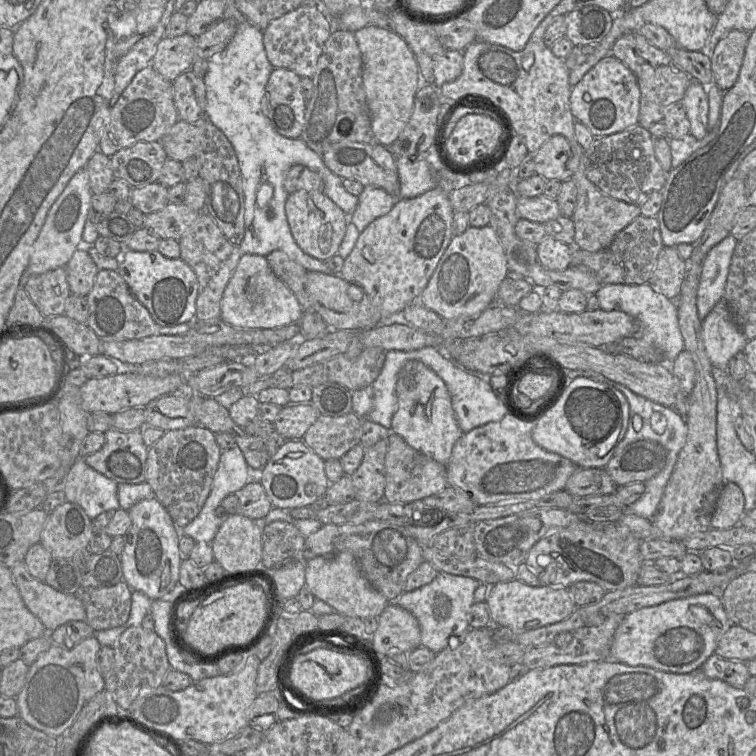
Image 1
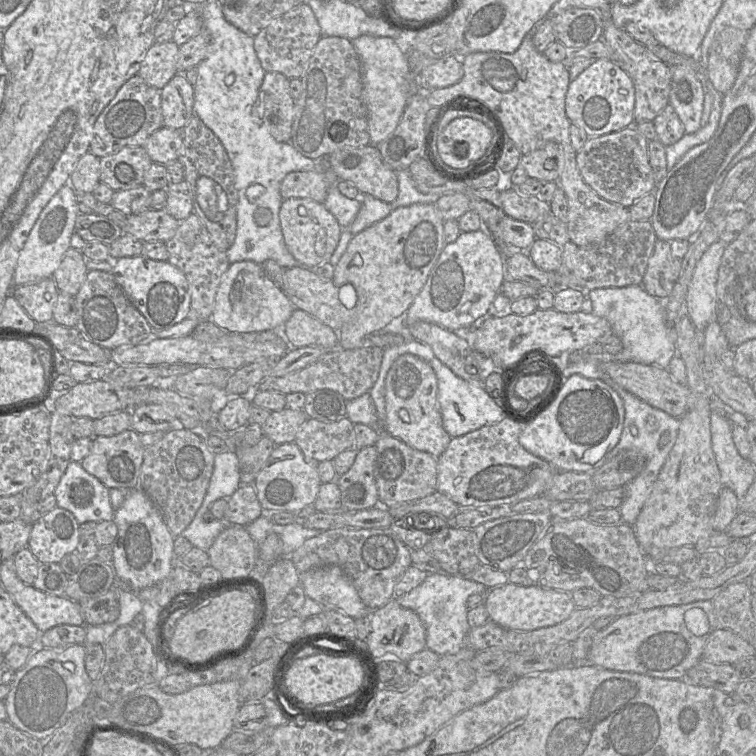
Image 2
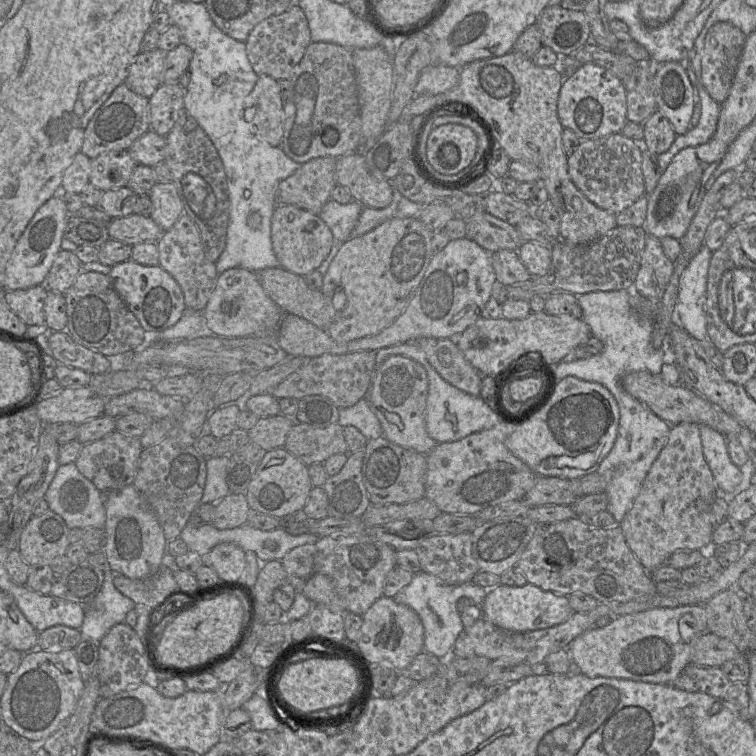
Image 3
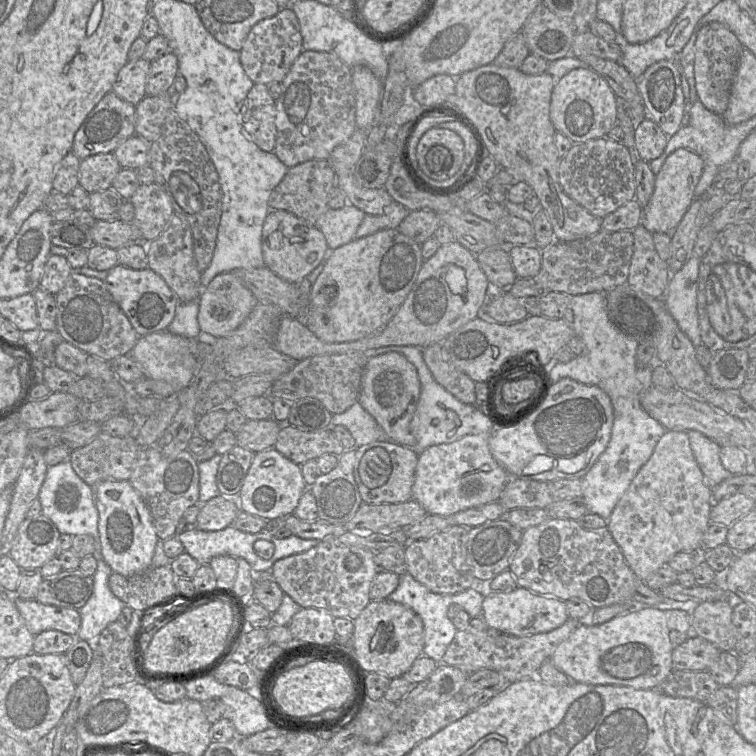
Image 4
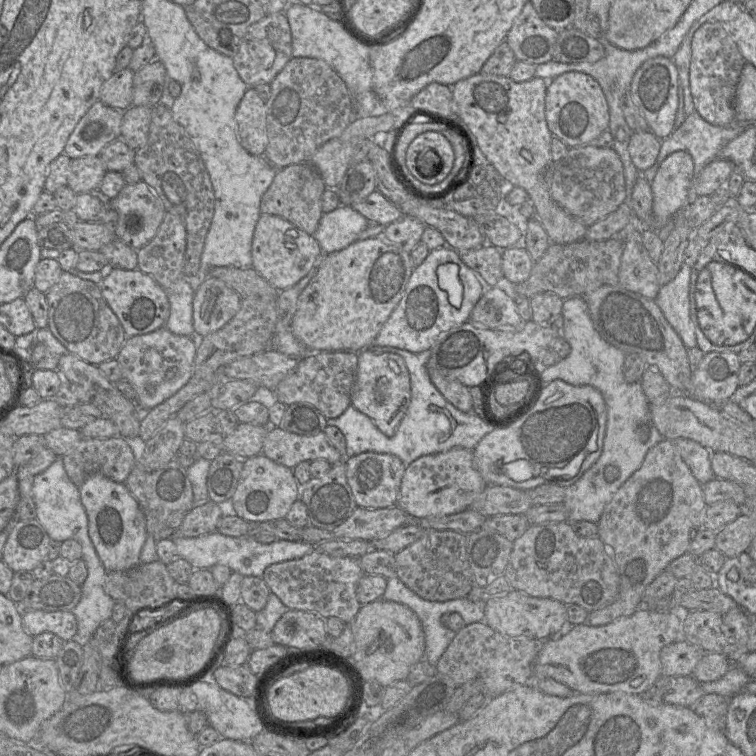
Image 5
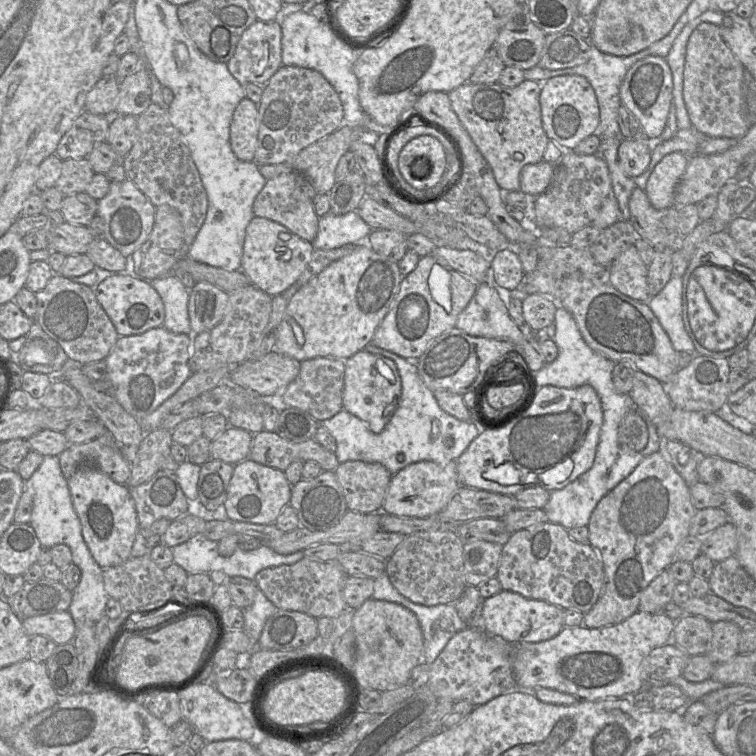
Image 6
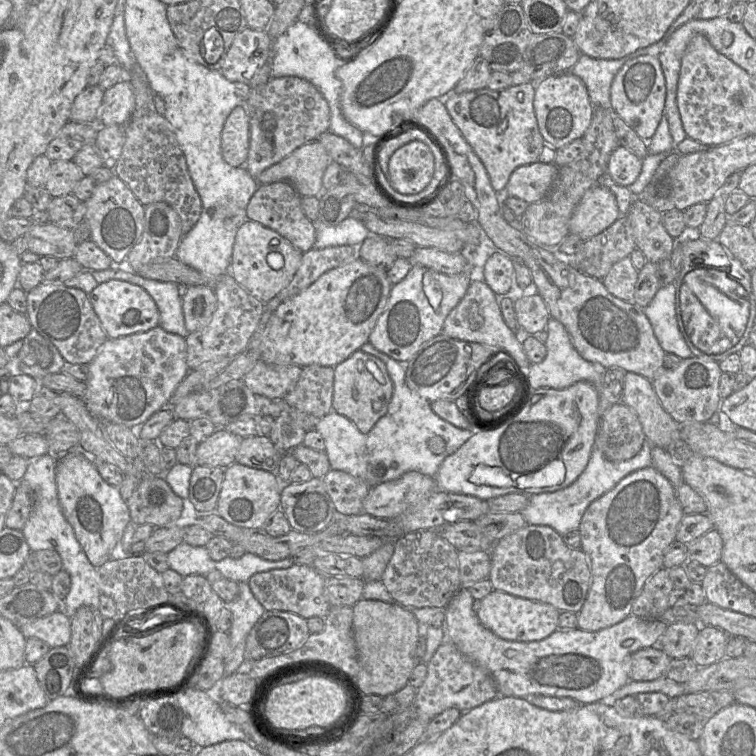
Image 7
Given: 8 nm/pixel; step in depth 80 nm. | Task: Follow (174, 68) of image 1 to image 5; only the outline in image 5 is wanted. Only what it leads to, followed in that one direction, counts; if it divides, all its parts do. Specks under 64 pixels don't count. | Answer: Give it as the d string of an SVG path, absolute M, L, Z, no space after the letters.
M128 67L114 72L101 87L99 101L105 105L125 111L132 106L134 72Z

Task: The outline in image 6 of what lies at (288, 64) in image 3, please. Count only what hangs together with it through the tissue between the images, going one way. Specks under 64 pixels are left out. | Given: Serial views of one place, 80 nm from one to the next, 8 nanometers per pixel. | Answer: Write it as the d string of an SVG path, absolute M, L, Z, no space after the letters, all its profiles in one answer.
M278 20L255 21L241 35L236 50L227 67L231 75L241 84L265 85L282 65L282 28Z

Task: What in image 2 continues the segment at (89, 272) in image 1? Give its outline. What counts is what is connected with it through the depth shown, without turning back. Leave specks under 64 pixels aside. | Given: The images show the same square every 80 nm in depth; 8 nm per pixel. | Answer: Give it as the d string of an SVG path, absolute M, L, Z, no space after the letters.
M69 248L52 277L60 293L75 296L84 283L87 273L86 258L82 252Z

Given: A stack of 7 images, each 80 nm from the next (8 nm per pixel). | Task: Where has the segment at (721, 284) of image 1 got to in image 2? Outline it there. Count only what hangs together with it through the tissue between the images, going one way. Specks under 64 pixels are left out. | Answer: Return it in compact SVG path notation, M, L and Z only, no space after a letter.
M717 241L708 247L697 262L688 286L686 297L688 313L700 333L715 316L718 269L727 244Z

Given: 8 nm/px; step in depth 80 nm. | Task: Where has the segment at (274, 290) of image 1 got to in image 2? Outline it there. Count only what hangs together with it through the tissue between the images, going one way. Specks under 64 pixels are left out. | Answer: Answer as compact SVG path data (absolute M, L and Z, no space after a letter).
M241 261L230 264L222 276L209 320L227 333L255 333L280 330L294 310L293 304L281 288L264 273L261 265L253 261Z

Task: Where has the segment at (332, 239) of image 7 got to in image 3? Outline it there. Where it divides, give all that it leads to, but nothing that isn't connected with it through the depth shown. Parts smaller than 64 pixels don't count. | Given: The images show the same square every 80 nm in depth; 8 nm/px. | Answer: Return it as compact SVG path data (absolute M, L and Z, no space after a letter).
M329 199L319 216L330 228L334 240L345 242L350 238L362 210L363 206L357 201L341 204Z

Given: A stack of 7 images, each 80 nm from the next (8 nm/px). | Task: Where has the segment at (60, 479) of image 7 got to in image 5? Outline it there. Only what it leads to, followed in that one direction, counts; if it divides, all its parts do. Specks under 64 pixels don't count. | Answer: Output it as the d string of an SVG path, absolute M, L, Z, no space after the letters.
M92 474L79 486L81 502L88 517L88 532L107 571L128 570L140 563L140 553L148 537L145 515L125 483Z

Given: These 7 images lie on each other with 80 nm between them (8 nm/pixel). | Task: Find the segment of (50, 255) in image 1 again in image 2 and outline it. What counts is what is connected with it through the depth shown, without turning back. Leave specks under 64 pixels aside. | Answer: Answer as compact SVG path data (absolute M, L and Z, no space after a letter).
M68 183L51 198L34 224L19 255L13 277L13 287L53 276L65 252L70 248L75 220L79 213L75 190Z

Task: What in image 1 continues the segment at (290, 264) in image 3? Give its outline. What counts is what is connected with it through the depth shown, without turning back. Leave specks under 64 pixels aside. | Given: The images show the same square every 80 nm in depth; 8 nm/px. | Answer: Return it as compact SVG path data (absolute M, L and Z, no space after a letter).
M300 190L289 194L285 203L285 214L291 234L304 253L322 261L337 254L350 218L323 190Z

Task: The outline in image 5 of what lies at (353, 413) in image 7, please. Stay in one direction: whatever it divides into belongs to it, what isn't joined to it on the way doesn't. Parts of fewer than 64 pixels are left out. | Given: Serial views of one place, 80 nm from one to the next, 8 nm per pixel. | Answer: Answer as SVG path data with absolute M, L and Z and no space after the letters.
M363 349L357 353L358 366L351 405L370 417L383 434L391 437L410 403L411 384L406 363L402 356L392 352L373 353L370 349Z

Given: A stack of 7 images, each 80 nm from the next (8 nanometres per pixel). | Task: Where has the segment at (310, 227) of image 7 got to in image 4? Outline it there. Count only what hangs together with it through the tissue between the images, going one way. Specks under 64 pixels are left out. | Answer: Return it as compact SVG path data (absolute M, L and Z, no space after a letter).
M328 159L309 160L290 167L268 199L270 210L285 210L312 224L328 209L328 195L336 185L336 174Z

